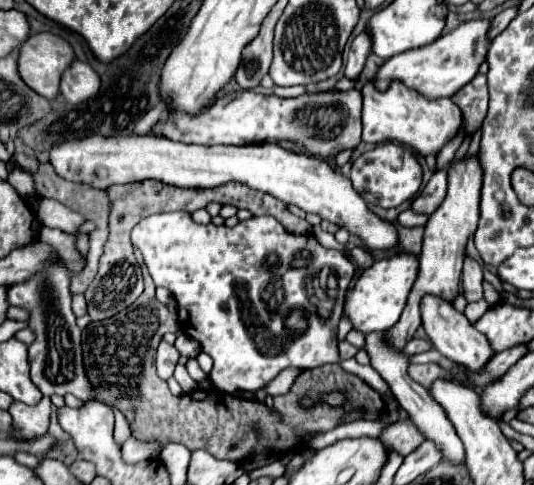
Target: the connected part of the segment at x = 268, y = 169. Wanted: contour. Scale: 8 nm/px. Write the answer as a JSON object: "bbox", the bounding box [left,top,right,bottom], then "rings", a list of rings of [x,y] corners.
{"bbox":[50,135,398,251],"rings":[[[92,135],[78,141],[66,141],[54,145],[50,151],[50,163],[56,173],[68,181],[88,183],[96,189],[110,185],[134,183],[144,179],[164,181],[176,187],[218,187],[230,181],[244,183],[256,191],[264,191],[286,205],[296,205],[306,213],[316,213],[324,221],[346,229],[356,235],[370,251],[394,251],[398,247],[398,229],[394,223],[380,219],[368,209],[366,201],[354,191],[348,177],[334,169],[330,163],[284,151],[274,143],[262,145],[188,145],[172,141],[164,135],[128,135],[128,137],[100,137]]]}

